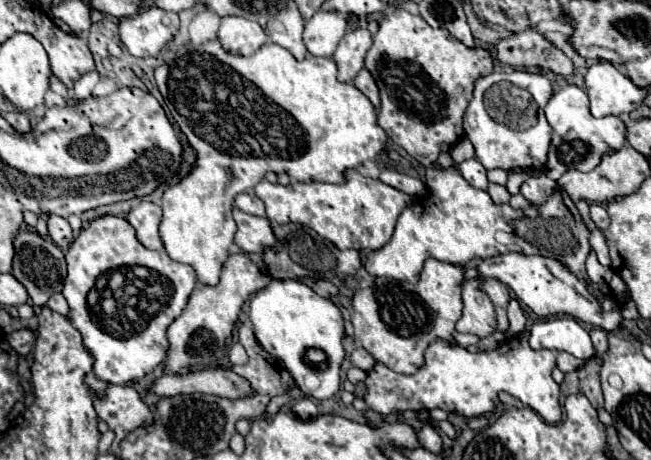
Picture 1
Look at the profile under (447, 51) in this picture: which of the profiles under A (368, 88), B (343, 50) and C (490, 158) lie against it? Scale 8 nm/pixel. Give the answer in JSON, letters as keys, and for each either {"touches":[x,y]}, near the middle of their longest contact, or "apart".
{"A":{"touches":[376,85]},"B":{"touches":[368,50]},"C":{"touches":[472,98]}}

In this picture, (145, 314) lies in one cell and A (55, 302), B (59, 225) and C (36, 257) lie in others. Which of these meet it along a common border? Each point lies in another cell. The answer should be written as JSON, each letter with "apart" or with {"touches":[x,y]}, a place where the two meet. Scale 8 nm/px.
{"A":{"touches":[67,304]},"B":{"touches":[70,244]},"C":{"touches":[67,271]}}

